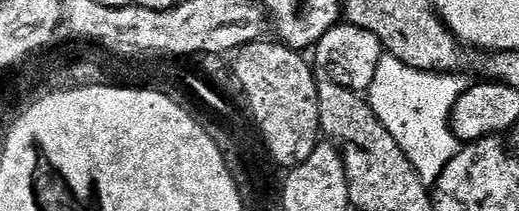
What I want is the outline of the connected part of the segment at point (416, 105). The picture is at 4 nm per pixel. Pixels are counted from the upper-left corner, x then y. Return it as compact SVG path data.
M386 54L376 66L376 78L372 78L368 89L368 103L376 118L396 138L400 150L404 150L408 162L412 162L416 174L427 186L438 180L460 147L450 129L450 111L464 87L463 81L458 80L461 79L454 74L409 68L395 56Z

